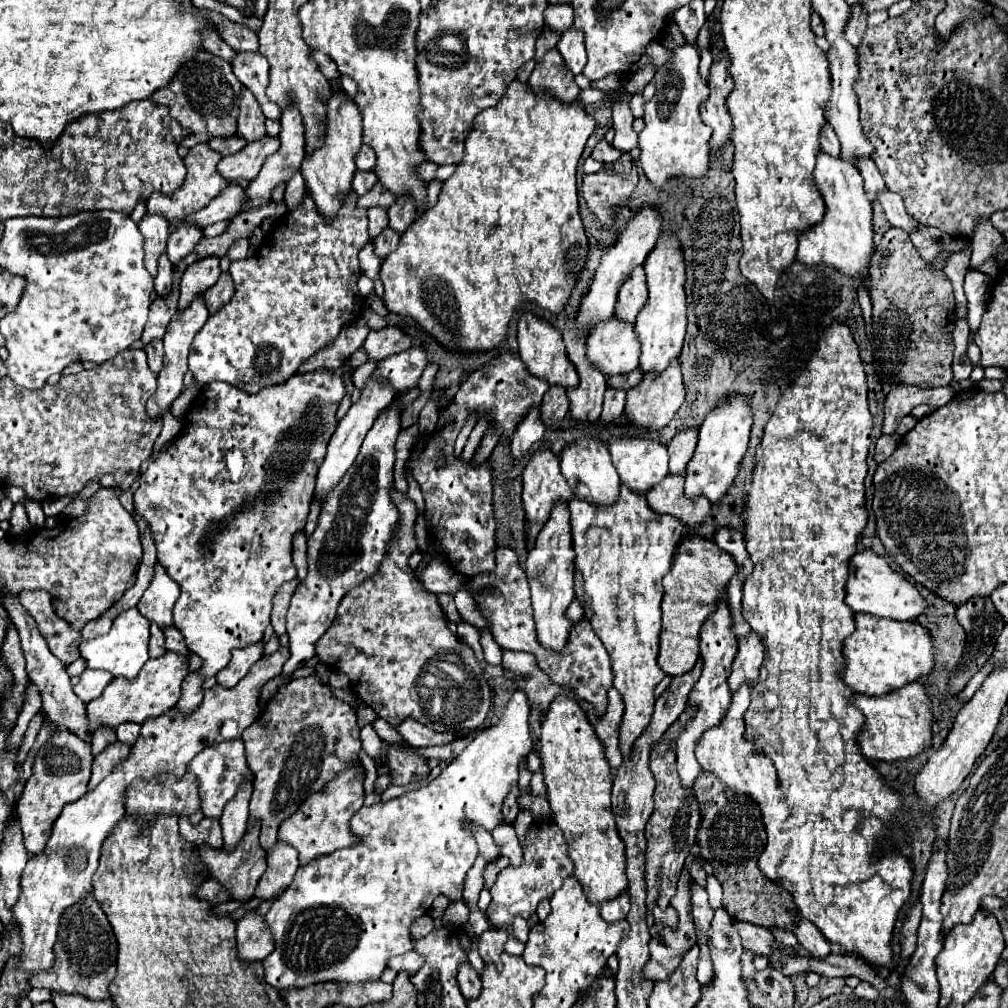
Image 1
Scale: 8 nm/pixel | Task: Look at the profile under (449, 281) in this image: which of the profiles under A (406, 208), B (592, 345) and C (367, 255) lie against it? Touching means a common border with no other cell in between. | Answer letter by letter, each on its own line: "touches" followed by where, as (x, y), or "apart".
A: touches (409, 226)
B: apart
C: touches (380, 268)

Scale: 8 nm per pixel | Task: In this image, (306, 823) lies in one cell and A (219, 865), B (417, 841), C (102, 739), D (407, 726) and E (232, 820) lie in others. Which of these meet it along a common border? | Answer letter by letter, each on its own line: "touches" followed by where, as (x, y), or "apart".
A: apart
B: touches (342, 847)
C: apart
D: apart
E: apart

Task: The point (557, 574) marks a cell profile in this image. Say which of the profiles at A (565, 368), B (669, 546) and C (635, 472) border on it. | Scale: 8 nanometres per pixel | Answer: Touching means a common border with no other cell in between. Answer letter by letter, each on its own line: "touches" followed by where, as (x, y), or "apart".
A: apart
B: touches (572, 548)
C: apart

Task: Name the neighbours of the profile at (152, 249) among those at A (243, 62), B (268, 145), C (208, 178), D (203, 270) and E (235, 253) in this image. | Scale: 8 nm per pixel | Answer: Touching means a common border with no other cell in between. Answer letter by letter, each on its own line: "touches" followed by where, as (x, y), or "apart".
A: apart
B: apart
C: touches (159, 215)
D: apart
E: apart

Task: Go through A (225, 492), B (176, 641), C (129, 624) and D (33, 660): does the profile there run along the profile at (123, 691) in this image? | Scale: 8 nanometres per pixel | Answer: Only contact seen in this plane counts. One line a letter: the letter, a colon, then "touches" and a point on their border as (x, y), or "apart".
A: touches (180, 690)
B: touches (177, 654)
C: touches (135, 676)
D: touches (87, 720)

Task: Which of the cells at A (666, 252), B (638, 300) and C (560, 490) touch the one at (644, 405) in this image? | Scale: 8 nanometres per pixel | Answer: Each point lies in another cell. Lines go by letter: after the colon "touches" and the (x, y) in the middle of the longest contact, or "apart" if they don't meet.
A: touches (663, 370)
B: apart
C: apart

